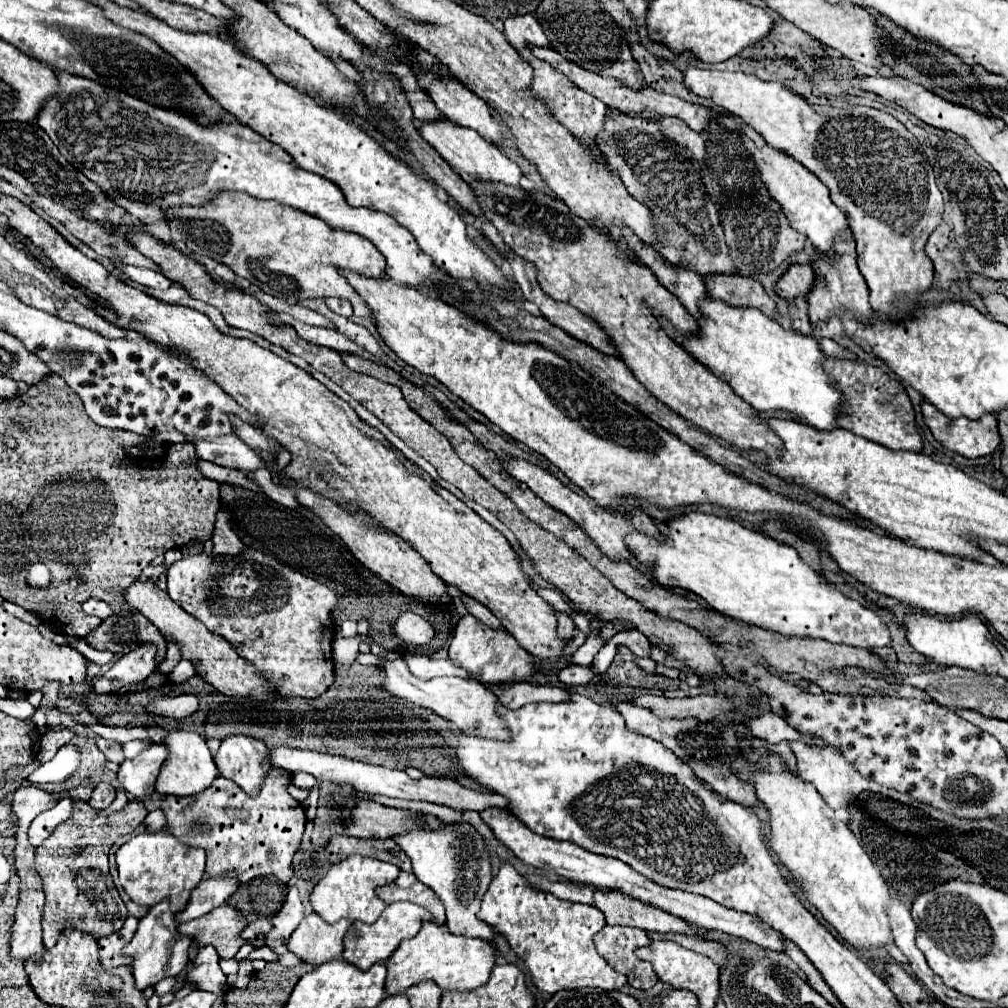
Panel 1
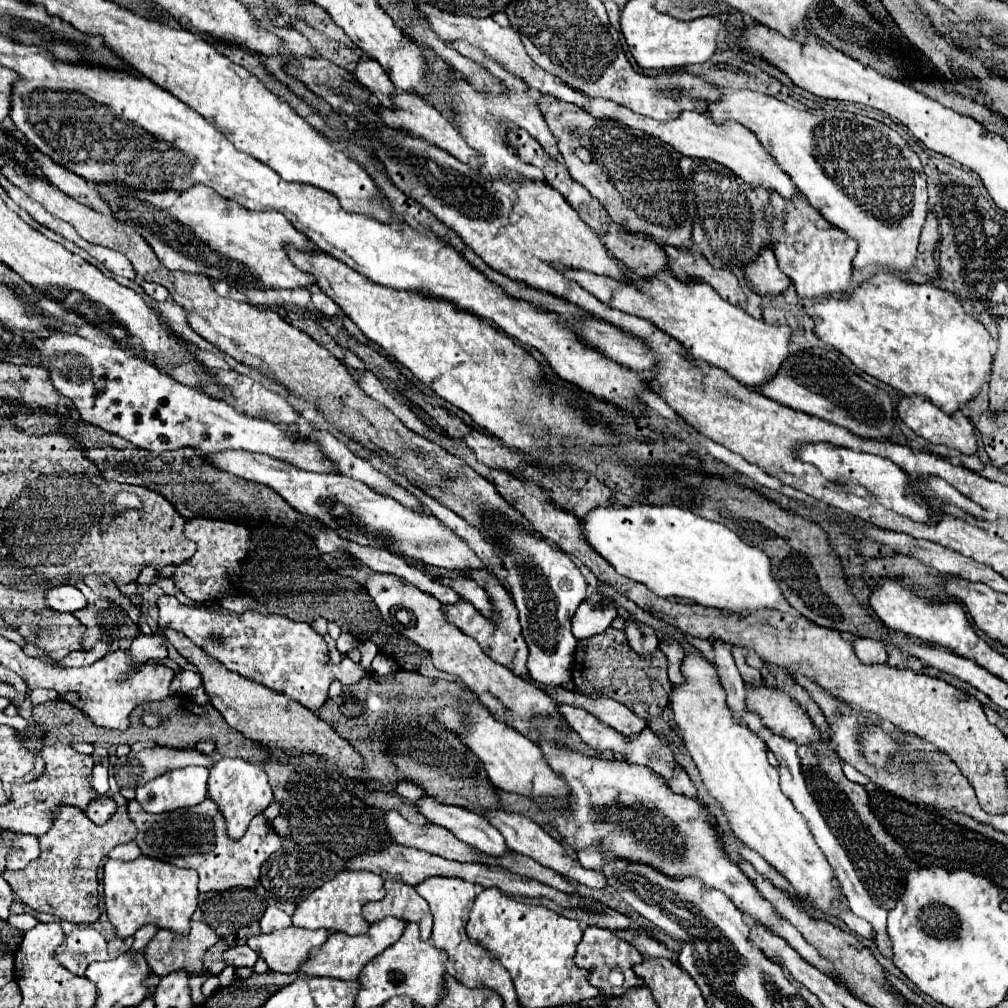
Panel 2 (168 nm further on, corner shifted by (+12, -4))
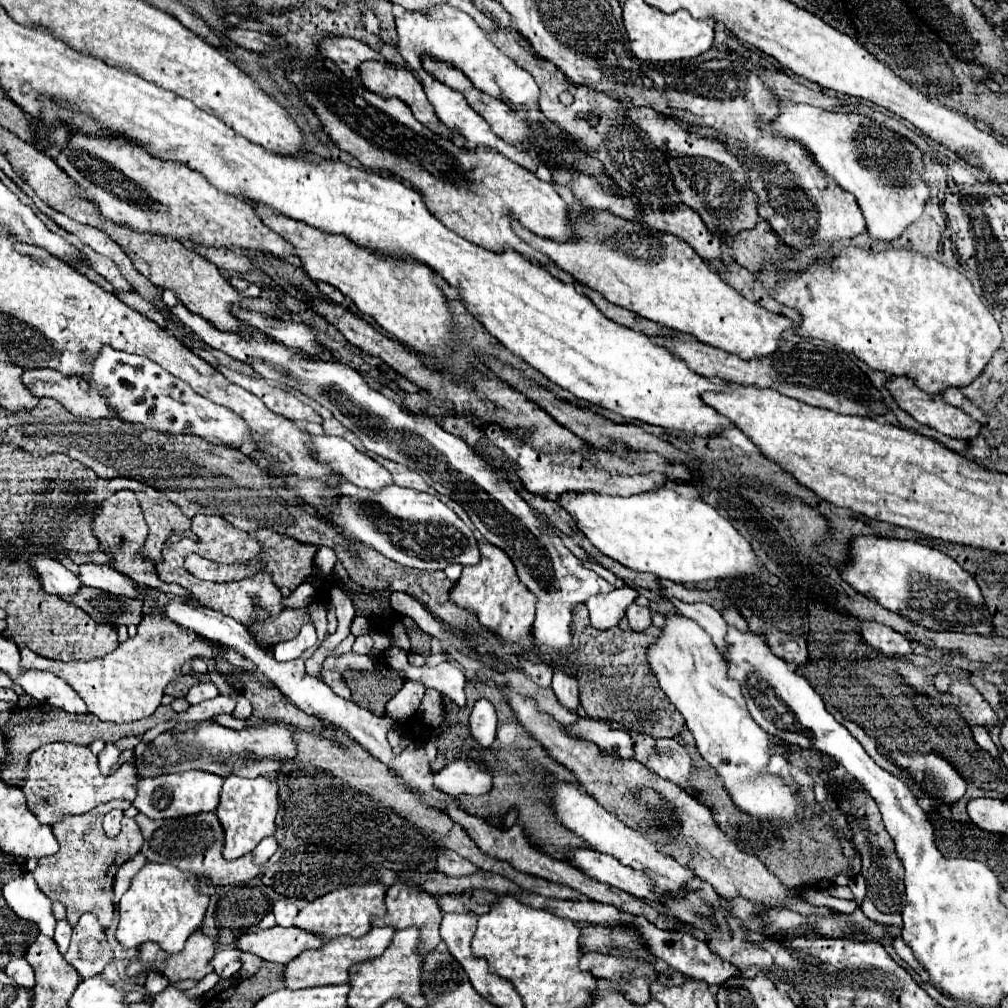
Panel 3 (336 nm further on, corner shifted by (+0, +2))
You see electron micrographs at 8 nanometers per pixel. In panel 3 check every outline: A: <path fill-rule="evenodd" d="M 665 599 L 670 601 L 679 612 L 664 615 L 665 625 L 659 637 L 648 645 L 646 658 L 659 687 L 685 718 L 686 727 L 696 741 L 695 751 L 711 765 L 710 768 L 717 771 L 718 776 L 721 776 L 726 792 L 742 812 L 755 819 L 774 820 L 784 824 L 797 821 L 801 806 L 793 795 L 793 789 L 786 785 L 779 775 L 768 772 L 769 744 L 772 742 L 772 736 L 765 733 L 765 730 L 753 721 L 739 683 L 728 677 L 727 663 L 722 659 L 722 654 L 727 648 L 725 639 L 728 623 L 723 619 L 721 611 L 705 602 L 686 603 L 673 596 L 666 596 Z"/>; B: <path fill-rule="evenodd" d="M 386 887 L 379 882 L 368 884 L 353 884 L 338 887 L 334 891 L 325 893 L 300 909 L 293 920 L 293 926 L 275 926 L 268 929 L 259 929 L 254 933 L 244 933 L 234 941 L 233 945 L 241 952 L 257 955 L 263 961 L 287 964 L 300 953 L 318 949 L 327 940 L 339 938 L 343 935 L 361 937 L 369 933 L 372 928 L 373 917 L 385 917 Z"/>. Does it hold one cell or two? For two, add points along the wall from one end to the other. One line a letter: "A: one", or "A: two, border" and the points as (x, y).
A: two, border (679, 612), (692, 618), (710, 636), (714, 645), (722, 653)
B: two, border (293, 926), (317, 934), (323, 942)

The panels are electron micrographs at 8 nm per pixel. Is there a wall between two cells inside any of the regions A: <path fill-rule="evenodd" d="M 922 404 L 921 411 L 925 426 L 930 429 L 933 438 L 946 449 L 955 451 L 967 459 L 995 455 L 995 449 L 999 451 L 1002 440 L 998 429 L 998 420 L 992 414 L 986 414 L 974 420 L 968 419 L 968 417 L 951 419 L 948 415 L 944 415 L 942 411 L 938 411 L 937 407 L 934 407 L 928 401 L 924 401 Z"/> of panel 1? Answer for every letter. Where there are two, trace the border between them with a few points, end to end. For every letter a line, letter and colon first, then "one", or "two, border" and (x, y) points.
A: one

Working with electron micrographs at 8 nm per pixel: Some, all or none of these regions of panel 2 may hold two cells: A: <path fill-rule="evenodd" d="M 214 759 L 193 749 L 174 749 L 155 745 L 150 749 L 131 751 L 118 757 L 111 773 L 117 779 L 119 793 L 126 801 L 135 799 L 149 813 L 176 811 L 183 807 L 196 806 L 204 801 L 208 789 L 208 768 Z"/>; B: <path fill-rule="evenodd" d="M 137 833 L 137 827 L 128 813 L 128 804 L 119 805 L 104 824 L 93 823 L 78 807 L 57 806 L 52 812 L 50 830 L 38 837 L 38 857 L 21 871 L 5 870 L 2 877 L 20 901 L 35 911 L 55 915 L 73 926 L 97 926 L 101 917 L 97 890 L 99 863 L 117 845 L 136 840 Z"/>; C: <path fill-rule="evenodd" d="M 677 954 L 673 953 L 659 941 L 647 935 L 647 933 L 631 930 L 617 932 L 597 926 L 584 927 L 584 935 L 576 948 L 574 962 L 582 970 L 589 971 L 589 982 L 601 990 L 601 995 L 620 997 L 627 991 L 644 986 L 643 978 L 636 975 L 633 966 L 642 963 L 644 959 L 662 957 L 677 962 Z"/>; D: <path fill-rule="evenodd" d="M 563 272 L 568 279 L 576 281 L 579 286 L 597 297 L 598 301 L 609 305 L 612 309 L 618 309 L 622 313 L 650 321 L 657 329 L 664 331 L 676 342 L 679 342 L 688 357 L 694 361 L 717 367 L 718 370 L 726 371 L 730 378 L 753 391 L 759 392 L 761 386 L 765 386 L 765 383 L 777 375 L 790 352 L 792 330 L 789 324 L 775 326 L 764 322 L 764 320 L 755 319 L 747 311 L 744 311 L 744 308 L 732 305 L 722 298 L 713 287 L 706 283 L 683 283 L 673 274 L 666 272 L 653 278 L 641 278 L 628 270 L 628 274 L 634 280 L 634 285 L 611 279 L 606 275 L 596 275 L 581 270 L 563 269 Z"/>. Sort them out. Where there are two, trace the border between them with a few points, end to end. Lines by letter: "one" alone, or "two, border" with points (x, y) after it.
A: two, border (208, 767), (193, 764), (167, 770), (142, 783), (135, 790), (135, 798)
B: one
C: two, border (615, 934), (627, 940), (644, 958)
D: one

